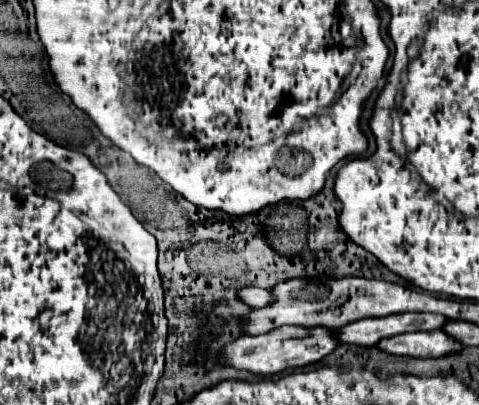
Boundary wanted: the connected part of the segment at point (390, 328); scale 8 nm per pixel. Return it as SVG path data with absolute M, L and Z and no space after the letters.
M399 313L379 319L361 319L359 323L349 323L347 327L335 329L341 343L355 345L377 345L385 337L401 335L407 331L435 331L447 325L445 315L435 313Z

